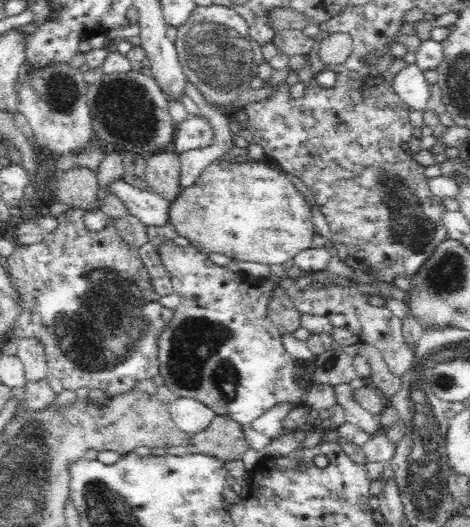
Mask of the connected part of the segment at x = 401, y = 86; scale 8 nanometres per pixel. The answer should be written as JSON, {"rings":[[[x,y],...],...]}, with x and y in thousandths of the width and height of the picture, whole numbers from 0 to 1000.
{"rings":[[[883,120],[860,125],[838,144],[834,165],[872,209],[904,211],[915,186],[915,159]]]}

